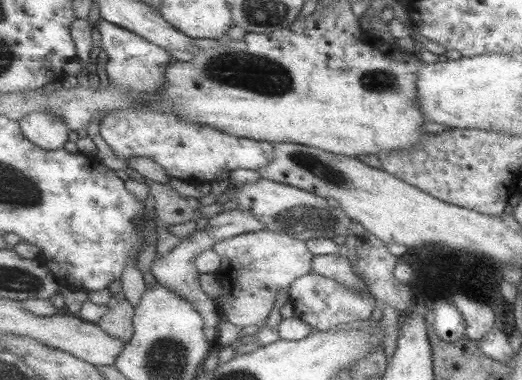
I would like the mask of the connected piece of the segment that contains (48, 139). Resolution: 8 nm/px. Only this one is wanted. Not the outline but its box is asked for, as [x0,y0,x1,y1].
[18,110,74,150]

